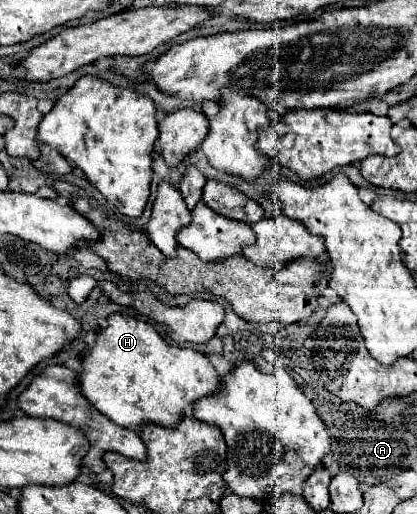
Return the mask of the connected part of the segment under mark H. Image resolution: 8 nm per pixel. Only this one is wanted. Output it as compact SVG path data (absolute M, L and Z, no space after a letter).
M111 313L107 327L95 333L95 347L81 357L77 387L93 407L121 427L139 427L147 421L175 427L197 399L217 391L219 381L203 353L169 345L147 321Z

